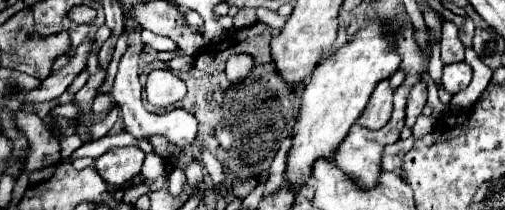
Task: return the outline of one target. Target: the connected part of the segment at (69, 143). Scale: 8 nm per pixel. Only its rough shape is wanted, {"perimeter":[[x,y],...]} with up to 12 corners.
{"perimeter":[[78,134],[61,141],[61,157],[68,159],[83,145]]}

